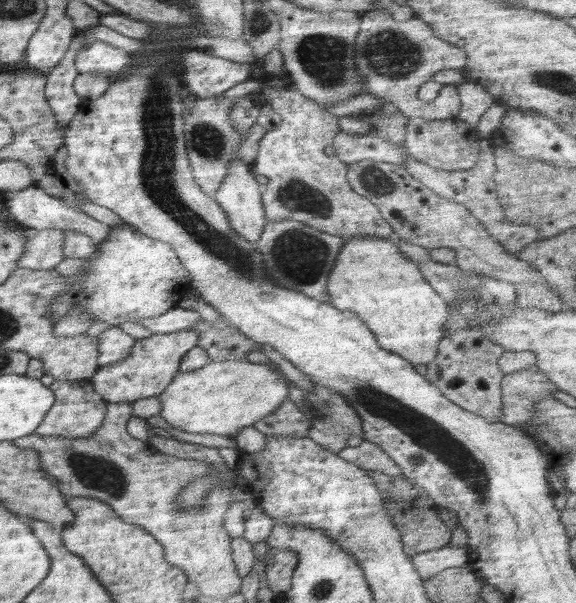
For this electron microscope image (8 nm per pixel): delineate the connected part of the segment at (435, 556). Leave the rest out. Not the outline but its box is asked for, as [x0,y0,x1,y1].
[410,546,469,582]

